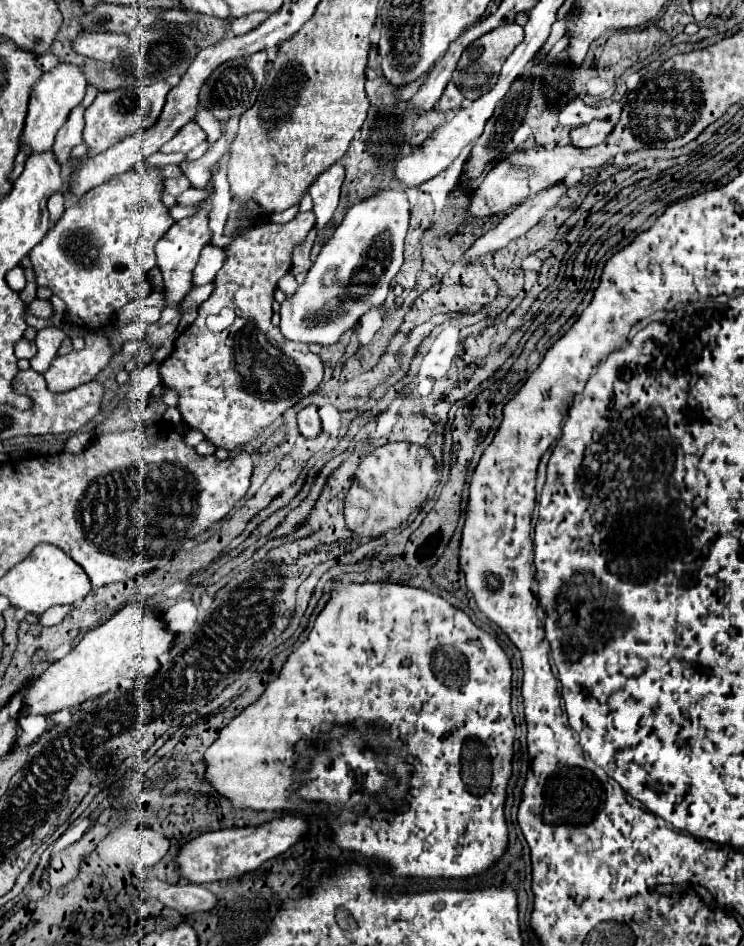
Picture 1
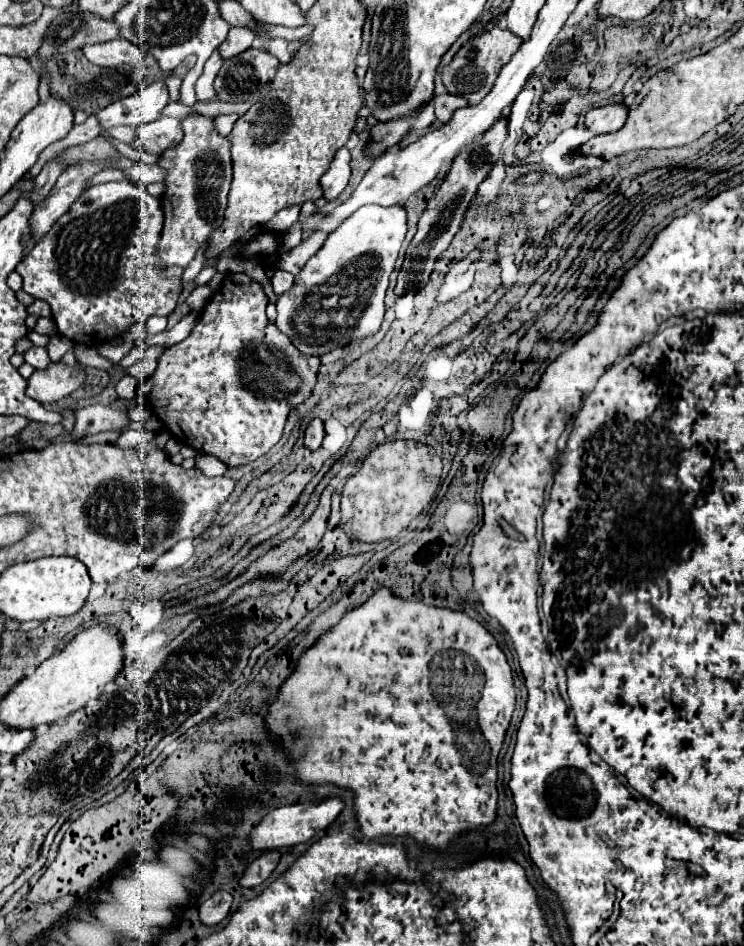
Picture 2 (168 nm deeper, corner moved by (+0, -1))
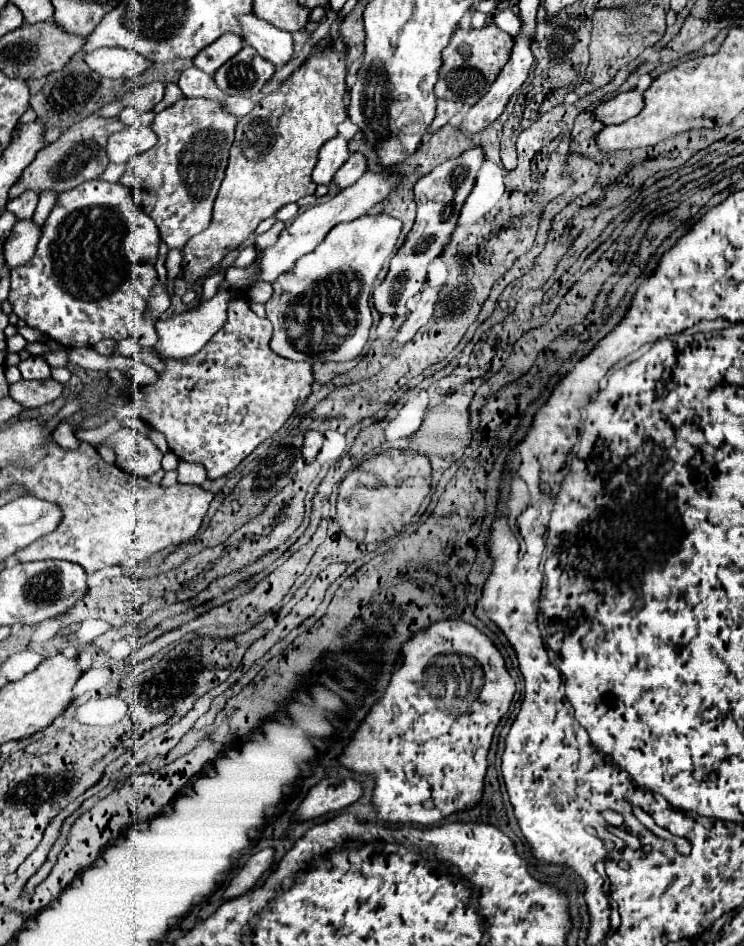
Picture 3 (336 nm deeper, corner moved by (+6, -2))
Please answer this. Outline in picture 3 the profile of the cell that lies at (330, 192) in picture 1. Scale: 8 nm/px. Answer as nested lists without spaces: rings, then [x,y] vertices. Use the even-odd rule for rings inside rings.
[[[338,134],[334,138],[330,138],[318,154],[318,164],[312,172],[312,180],[316,184],[330,184],[332,176],[336,174],[336,170],[346,162],[346,158],[350,156],[348,152],[348,142]]]

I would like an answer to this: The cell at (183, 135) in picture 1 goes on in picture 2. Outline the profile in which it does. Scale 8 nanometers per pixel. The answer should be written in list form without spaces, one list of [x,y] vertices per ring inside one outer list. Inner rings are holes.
[[[160,117],[160,119],[144,125],[144,127],[138,127],[134,147],[144,149],[146,153],[162,155],[166,149],[180,145],[182,139],[184,139],[184,131],[182,131],[180,119]]]

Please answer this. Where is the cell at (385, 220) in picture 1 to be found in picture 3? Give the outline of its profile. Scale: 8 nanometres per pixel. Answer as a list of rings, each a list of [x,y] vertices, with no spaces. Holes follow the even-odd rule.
[[[388,214],[360,216],[358,220],[338,224],[314,252],[298,258],[290,272],[278,276],[272,284],[274,294],[266,302],[266,316],[274,326],[272,352],[294,362],[314,362],[318,358],[324,362],[348,362],[358,358],[372,326],[368,300],[374,280],[384,260],[392,254],[400,230],[402,222]],[[314,314],[324,314],[324,320],[316,320]],[[308,334],[312,336],[312,346],[302,352],[296,348],[296,342]]]

